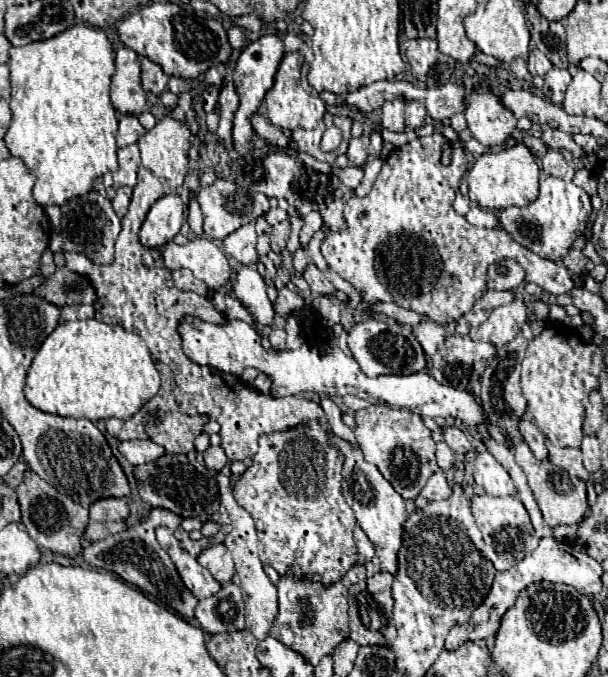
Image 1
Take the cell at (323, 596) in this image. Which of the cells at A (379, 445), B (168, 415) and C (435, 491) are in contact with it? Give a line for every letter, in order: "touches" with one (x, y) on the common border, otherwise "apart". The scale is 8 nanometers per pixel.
A: apart
B: apart
C: apart

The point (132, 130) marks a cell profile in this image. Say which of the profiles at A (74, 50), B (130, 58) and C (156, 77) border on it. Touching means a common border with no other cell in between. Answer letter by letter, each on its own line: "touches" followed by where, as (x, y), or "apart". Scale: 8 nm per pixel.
A: touches (116, 131)
B: touches (128, 113)
C: apart

